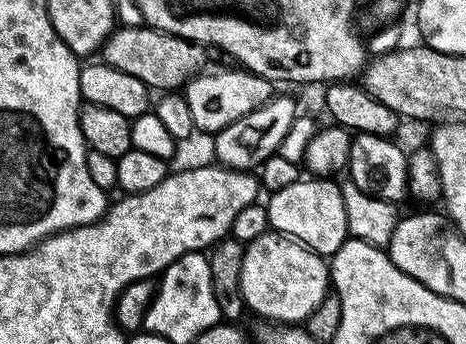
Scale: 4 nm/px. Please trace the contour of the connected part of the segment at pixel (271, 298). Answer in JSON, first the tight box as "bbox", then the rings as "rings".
{"bbox":[242,232,330,324],"rings":[[[269,232],[258,236],[244,247],[242,260],[242,296],[245,307],[260,318],[269,318],[272,322],[284,324],[304,324],[308,317],[322,304],[330,294],[330,266],[321,255],[315,254],[309,246],[291,238],[289,234]]]}

